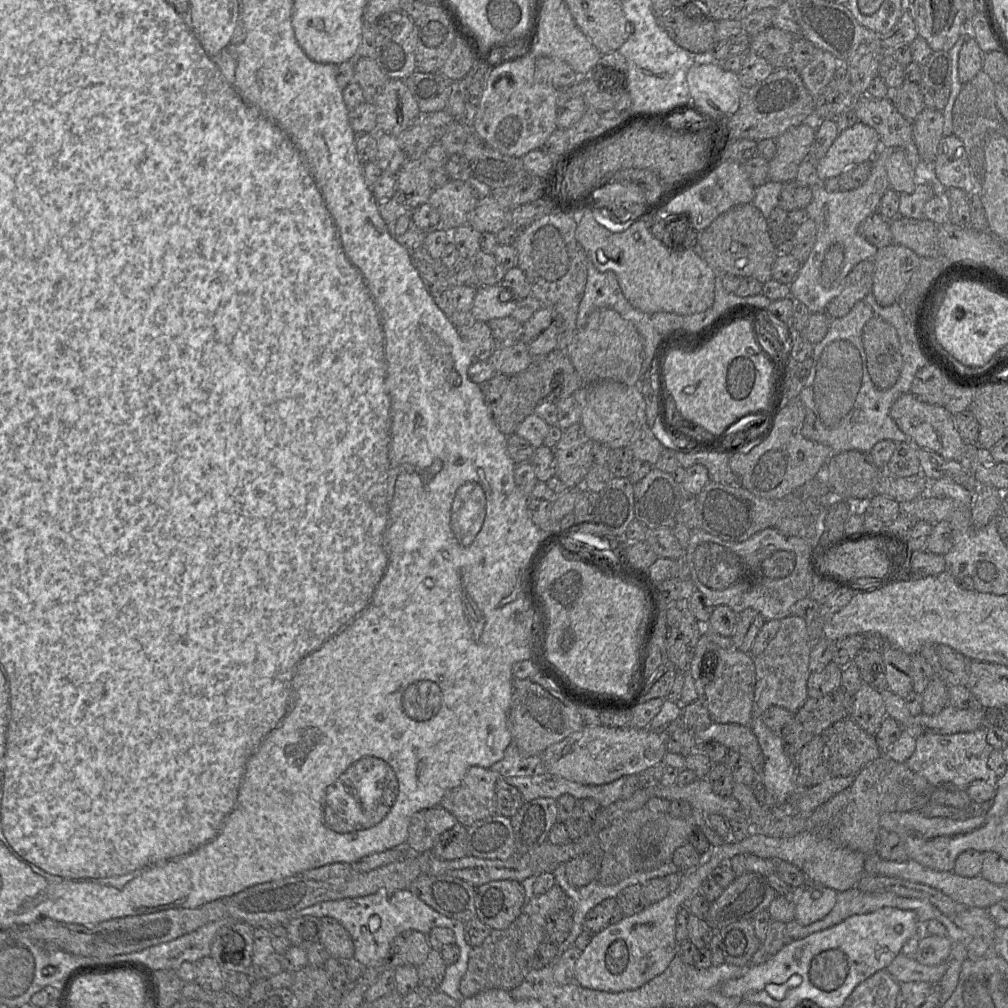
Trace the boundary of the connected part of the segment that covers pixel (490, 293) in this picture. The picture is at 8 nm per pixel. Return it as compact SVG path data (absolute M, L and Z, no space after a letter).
M480 285L476 287L476 295L470 310L471 319L488 323L493 319L512 316L518 300L503 303L499 299L500 291L505 288L498 285Z

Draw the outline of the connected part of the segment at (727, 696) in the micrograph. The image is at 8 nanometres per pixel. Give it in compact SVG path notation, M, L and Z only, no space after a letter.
M736 648L720 649L716 671L704 689L711 721L749 725L752 719L755 682L754 657Z

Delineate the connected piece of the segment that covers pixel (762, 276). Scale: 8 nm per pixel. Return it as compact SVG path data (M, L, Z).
M752 203L734 206L718 216L705 230L698 233L698 243L705 262L717 274L731 274L740 278L752 277L761 284L772 279L772 266L778 252L769 234L766 218Z

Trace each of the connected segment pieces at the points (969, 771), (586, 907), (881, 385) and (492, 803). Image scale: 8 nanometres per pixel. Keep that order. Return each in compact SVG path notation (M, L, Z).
M986 728L954 734L924 734L916 737L915 751L904 762L909 769L928 780L933 786L952 783L965 789L976 780L995 781L988 767L988 758L993 747L987 743Z
M672 862L663 864L657 869L648 872L638 872L625 878L615 885L602 885L597 879L582 887L572 886L566 877L565 864L558 865L553 870L556 884L563 889L568 898L575 902L573 914L573 925L568 937L558 946L557 954L554 957L556 964L566 950L574 945L575 940L584 931L584 919L587 913L600 902L616 896L624 888L631 885L642 885L653 878L664 878L667 875L678 872L678 867Z
M874 315L863 327L862 344L868 374L874 386L881 391L891 389L902 370L902 354L896 330Z
M470 767L458 786L449 790L438 806L469 827L496 813L495 784L499 775L490 768Z

